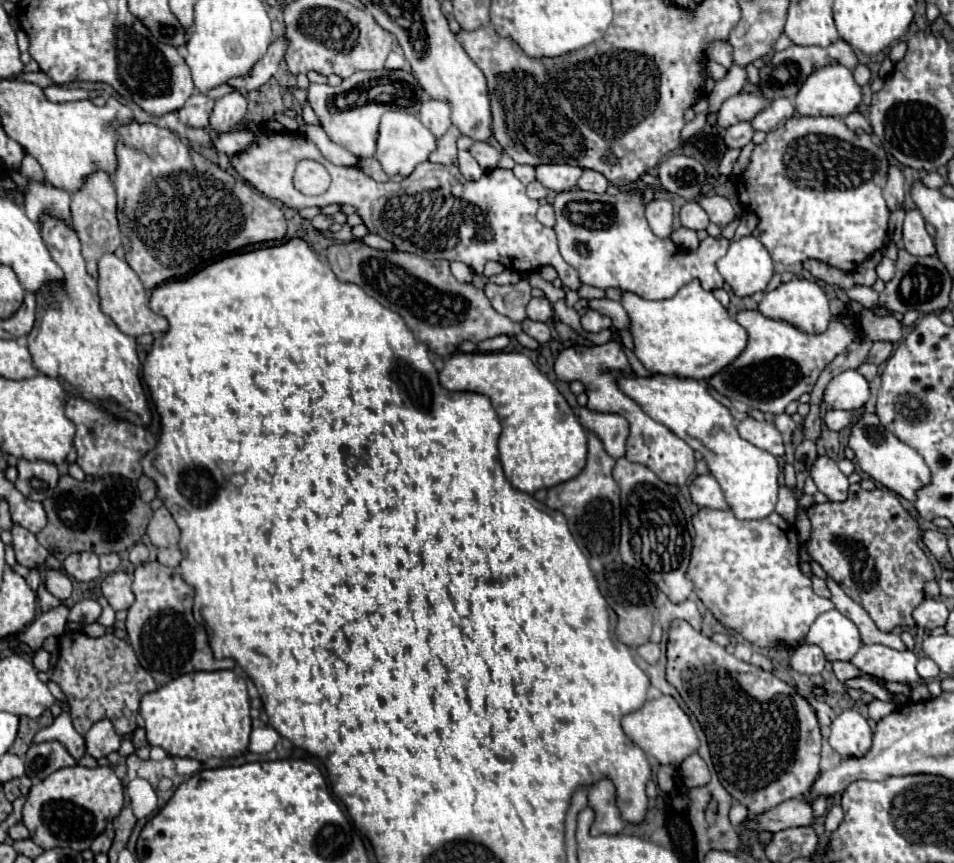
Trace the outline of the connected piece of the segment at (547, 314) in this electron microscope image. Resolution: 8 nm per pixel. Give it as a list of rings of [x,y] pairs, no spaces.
[[[532,298],[526,306],[526,316],[530,320],[538,320],[538,322],[548,322],[554,316],[552,304],[548,302],[548,298]]]

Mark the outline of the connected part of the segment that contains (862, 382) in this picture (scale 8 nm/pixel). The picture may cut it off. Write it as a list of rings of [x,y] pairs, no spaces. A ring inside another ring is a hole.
[[[844,370],[824,390],[824,404],[836,410],[858,410],[870,396],[870,384],[856,370]]]

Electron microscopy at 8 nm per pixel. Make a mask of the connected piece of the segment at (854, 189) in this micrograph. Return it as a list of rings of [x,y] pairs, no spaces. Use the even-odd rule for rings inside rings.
[[[800,116],[790,118],[754,148],[750,166],[738,182],[738,196],[740,202],[758,216],[760,240],[776,262],[796,266],[806,258],[816,258],[844,272],[854,272],[872,252],[886,246],[890,216],[882,198],[886,172],[886,152],[872,142],[870,134],[856,134],[842,118]],[[756,180],[762,182],[760,188],[752,188]]]

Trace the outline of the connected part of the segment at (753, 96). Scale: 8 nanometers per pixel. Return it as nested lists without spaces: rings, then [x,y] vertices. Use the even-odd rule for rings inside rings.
[[[740,92],[728,100],[724,100],[724,104],[718,110],[718,126],[728,128],[734,126],[736,122],[750,122],[762,108],[766,108],[770,102],[756,94],[756,92]]]

